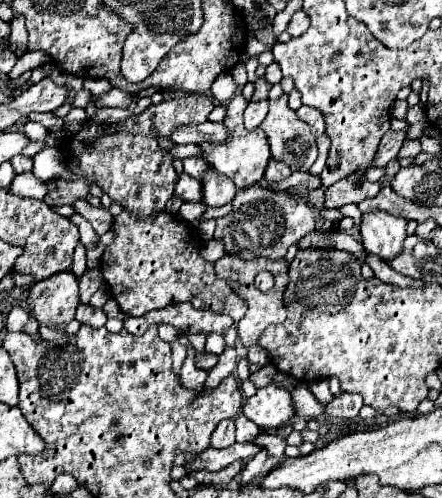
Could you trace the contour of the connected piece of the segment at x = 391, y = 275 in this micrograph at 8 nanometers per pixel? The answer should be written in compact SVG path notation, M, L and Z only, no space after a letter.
M366 252L364 262L374 270L374 276L378 276L378 278L384 280L384 282L398 284L398 286L402 286L402 288L408 288L408 286L420 288L420 286L424 286L422 280L414 280L414 278L408 278L408 276L404 276L404 274L398 274L396 270L390 268L390 264L382 262L380 258L374 258L374 254L370 254L370 252Z

